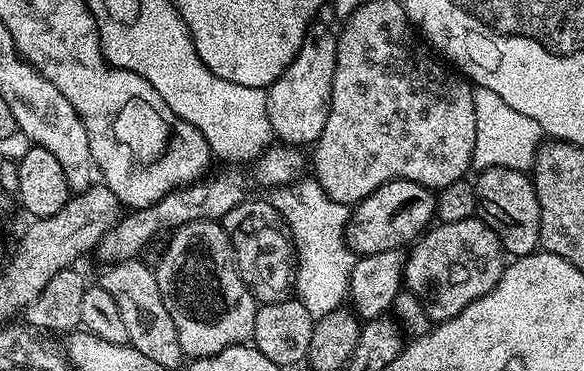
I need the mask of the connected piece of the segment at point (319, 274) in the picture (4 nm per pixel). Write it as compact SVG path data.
M285 190L276 197L277 210L293 242L295 253L295 296L314 321L331 314L346 303L349 275L353 269L354 253L345 242L345 226L349 223L350 205L304 204L293 190Z

